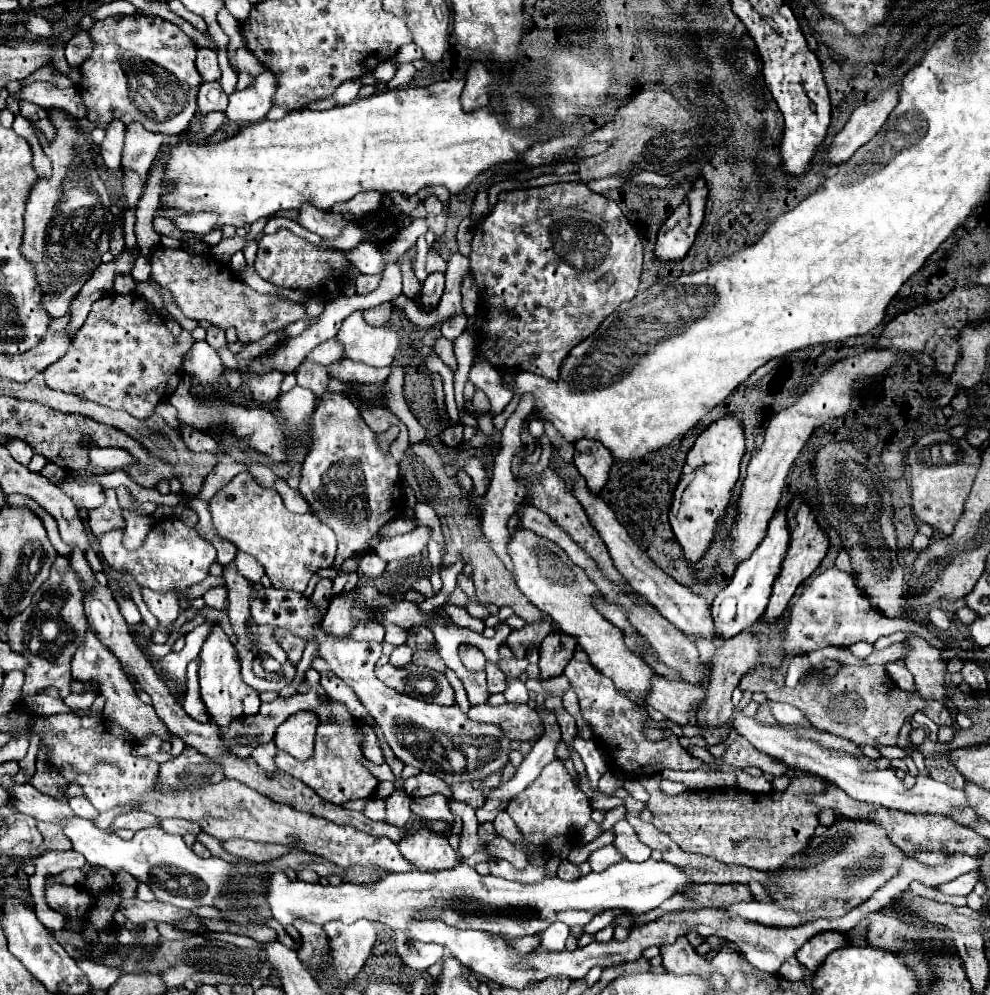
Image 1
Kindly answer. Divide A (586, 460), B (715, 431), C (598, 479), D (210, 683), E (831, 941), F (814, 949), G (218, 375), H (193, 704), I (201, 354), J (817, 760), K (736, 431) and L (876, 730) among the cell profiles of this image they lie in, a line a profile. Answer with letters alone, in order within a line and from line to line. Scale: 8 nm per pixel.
A C
B K
D
E F
G I
H
J
L

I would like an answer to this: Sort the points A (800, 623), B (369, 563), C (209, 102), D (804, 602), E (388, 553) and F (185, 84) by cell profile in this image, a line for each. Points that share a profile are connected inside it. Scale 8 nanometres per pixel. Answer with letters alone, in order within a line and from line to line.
A D
B
C
E
F

